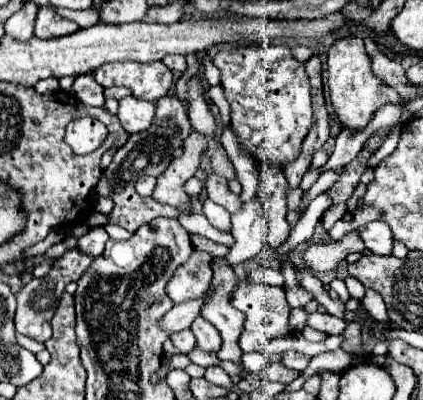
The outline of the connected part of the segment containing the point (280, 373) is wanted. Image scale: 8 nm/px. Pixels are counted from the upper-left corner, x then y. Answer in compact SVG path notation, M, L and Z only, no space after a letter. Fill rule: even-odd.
M271 366L269 370L271 370L271 374L263 376L263 378L271 380L271 382L281 382L281 384L289 384L291 380L295 380L297 376L301 376L301 372L297 372L297 370L289 370L289 374L287 374L285 366Z

